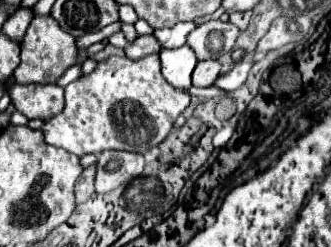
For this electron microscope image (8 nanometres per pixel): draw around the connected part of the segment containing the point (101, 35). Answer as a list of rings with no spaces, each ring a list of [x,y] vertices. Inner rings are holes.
[[[118,21],[118,23],[110,24],[100,31],[90,31],[90,33],[86,33],[86,35],[76,39],[77,45],[80,49],[86,49],[86,47],[89,47],[94,43],[101,42],[105,38],[109,38],[112,33],[120,31],[121,27],[122,22]]]

